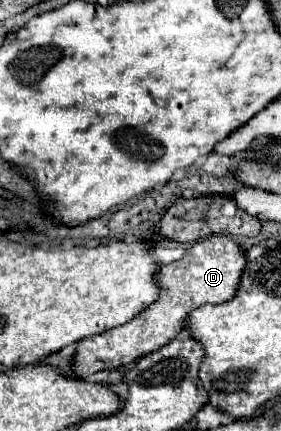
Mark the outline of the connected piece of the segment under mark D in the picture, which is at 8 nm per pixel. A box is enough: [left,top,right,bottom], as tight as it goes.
[75,234,247,378]

